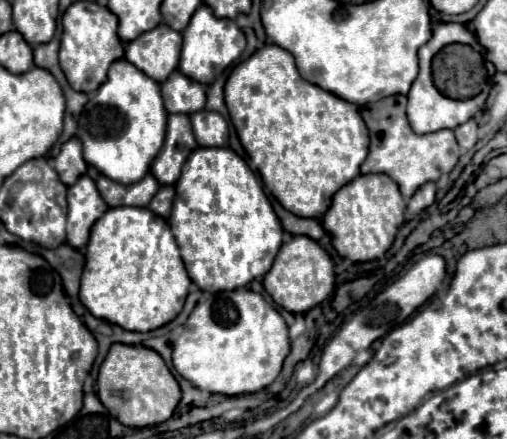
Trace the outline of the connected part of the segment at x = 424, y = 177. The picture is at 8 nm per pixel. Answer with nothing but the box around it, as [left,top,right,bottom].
[361,94,459,198]

